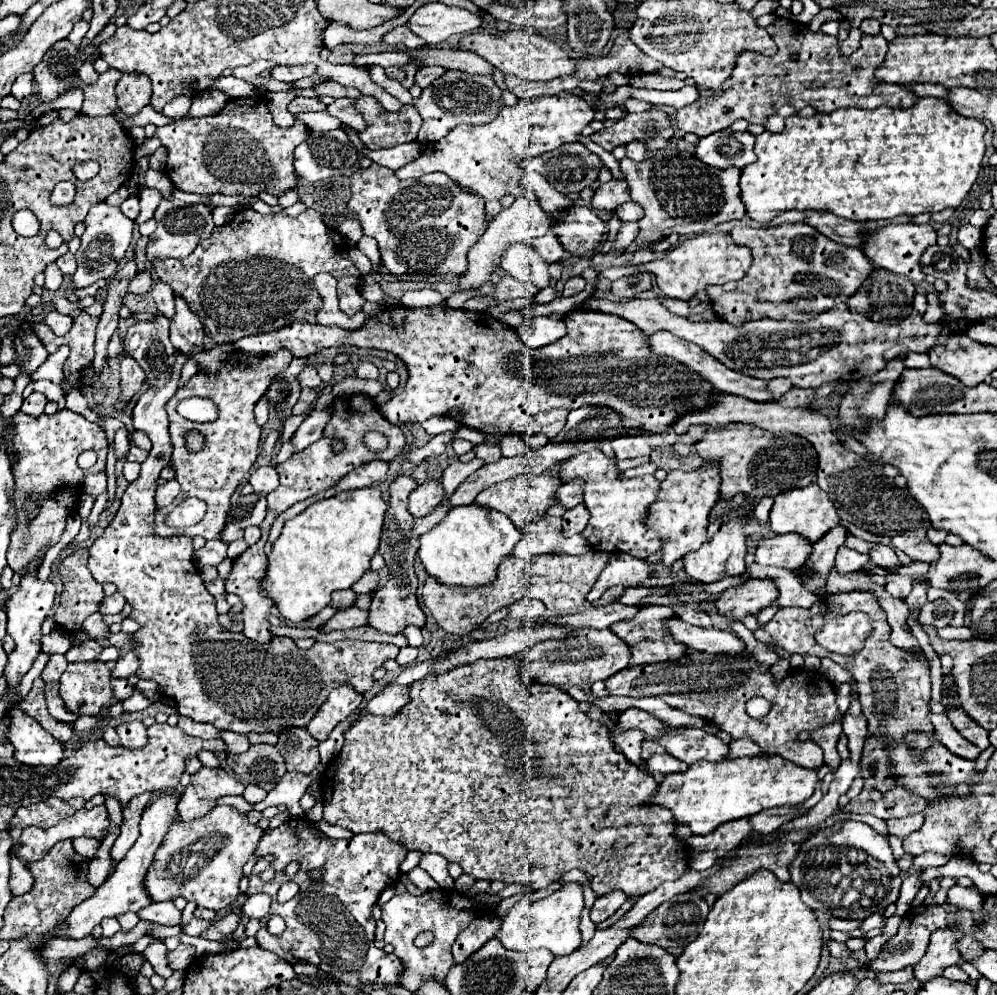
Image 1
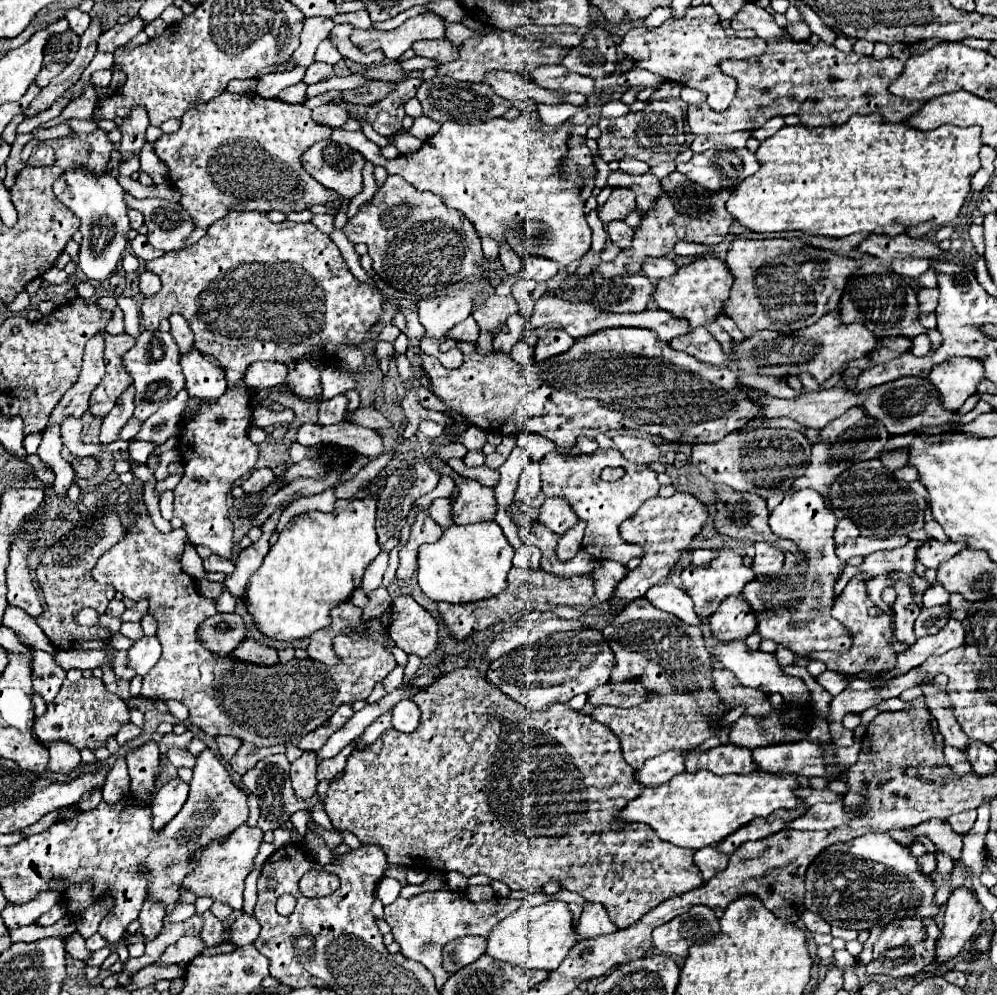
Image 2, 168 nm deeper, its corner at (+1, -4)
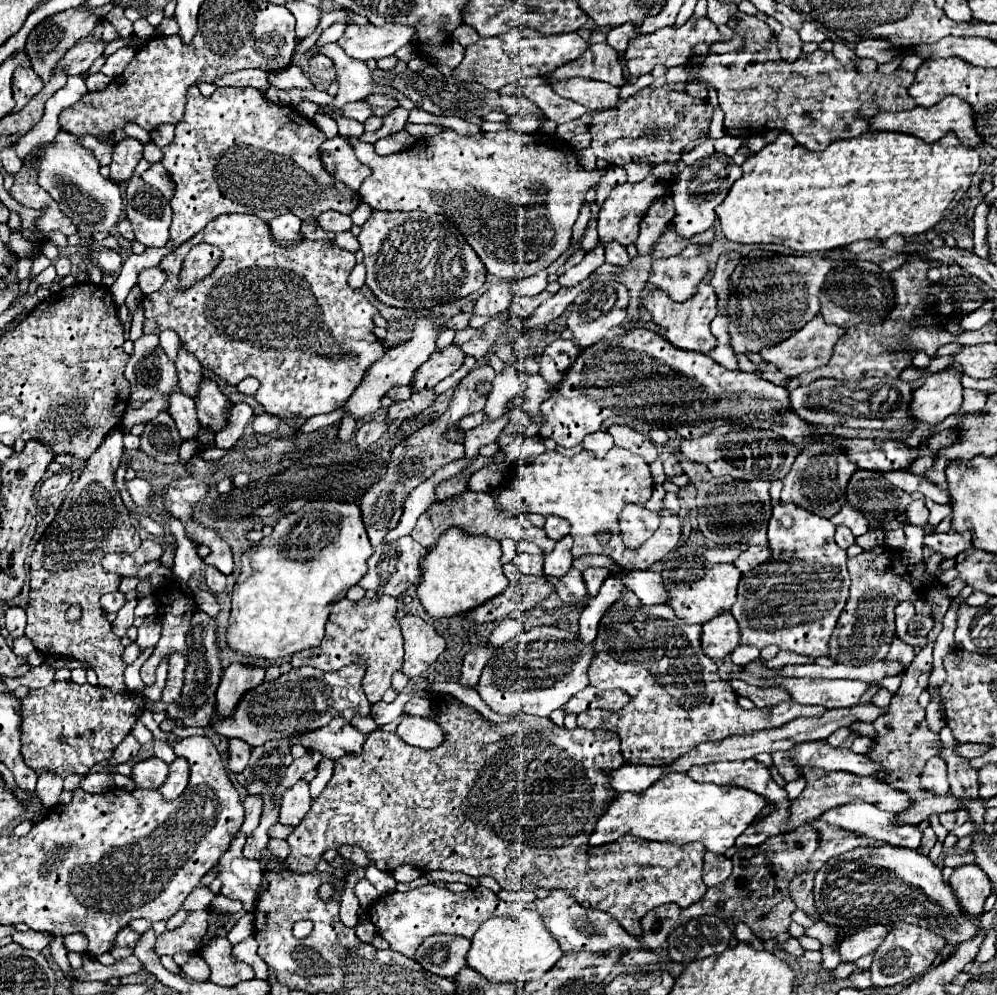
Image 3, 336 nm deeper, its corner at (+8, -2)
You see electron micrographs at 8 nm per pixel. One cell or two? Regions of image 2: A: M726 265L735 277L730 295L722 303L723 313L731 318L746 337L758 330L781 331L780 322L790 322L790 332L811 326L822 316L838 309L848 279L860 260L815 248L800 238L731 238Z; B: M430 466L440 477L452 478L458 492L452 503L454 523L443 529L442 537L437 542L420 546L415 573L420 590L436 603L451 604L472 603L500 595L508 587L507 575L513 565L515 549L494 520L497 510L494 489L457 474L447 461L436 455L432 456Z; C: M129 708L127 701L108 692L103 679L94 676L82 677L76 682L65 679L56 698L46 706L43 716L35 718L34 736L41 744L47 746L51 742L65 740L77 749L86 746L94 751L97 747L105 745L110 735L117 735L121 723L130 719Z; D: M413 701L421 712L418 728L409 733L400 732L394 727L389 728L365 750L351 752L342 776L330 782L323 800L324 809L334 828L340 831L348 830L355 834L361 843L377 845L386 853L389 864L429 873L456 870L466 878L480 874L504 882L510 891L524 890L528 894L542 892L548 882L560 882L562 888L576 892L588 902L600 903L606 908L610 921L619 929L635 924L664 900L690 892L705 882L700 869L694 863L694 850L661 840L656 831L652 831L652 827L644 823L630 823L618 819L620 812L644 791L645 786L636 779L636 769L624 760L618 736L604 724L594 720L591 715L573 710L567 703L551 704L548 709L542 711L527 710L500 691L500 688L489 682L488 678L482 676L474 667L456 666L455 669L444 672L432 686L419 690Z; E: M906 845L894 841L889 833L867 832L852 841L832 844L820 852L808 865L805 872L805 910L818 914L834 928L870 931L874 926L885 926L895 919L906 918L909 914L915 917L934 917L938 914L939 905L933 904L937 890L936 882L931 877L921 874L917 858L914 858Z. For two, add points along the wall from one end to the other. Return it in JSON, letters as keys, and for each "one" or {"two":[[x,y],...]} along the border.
{"A":"one","B":{"two":[[493,520],[464,524],[454,523]]},"C":"one","D":"one","E":"one"}

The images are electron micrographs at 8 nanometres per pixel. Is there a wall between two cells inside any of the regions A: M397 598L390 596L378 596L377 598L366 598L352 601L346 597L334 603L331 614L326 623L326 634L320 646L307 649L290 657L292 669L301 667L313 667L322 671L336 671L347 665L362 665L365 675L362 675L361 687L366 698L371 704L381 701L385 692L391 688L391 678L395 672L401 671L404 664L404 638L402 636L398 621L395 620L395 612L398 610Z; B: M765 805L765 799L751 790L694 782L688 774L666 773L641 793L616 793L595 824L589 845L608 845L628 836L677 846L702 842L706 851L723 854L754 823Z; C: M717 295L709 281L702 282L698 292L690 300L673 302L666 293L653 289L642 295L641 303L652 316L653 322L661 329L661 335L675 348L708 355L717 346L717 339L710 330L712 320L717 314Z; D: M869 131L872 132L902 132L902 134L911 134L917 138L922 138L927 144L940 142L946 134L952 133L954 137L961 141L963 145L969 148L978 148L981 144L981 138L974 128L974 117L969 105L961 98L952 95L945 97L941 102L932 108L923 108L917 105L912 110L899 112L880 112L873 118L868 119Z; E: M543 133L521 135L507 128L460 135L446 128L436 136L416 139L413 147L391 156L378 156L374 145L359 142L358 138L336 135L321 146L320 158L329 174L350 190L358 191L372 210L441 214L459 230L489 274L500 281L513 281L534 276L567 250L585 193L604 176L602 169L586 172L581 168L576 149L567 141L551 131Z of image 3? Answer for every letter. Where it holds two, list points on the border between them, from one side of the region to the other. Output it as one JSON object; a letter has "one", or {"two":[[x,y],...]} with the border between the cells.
{"A":"one","B":"one","C":"one","D":"one","E":{"two":[[347,137],[354,150],[354,154],[371,171],[357,188],[358,190]]}}

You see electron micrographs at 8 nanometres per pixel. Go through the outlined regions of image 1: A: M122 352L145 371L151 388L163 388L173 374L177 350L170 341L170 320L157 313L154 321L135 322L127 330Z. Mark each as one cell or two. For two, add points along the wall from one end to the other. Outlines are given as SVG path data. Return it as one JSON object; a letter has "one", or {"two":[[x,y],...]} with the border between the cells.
{"A":"one"}

